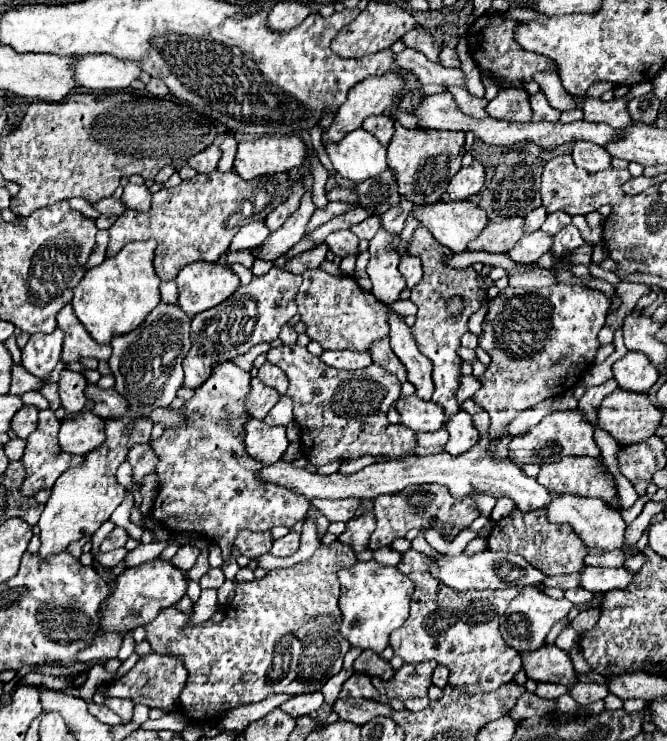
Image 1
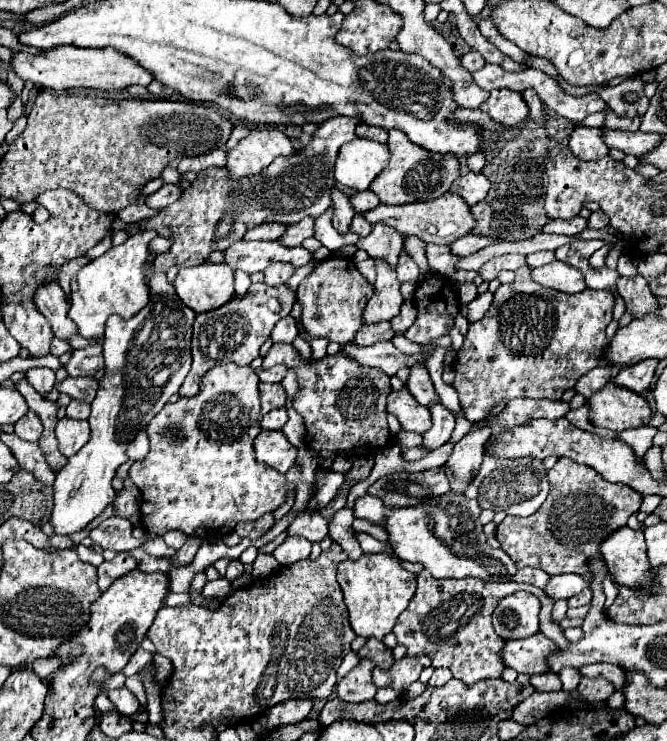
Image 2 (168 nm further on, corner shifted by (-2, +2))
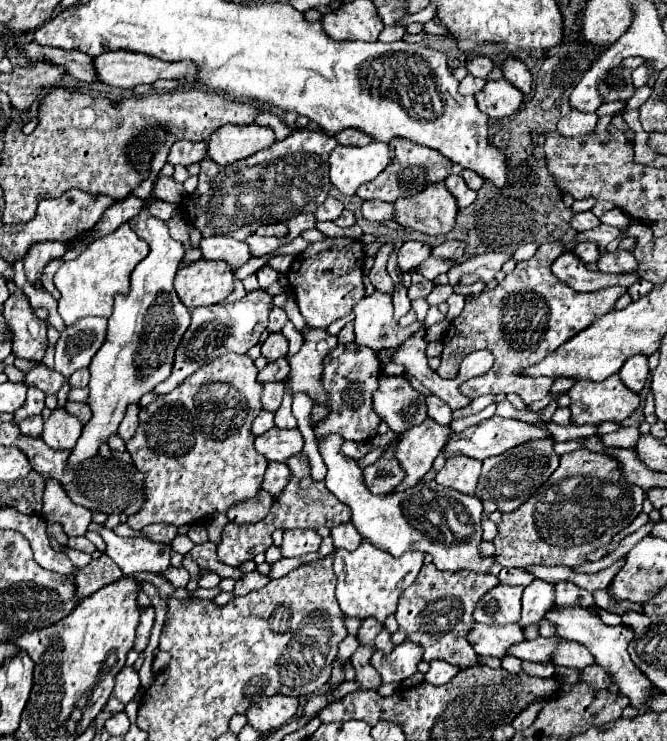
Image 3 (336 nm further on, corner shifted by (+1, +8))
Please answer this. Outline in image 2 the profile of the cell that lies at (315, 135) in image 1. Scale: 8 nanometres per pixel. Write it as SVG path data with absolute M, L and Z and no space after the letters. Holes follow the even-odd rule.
M332 186L332 204L334 204L334 208L336 208L334 218L332 218L334 228L336 228L340 234L350 232L350 222L352 222L356 210L354 210L352 204L348 202L346 194L342 194L336 186Z

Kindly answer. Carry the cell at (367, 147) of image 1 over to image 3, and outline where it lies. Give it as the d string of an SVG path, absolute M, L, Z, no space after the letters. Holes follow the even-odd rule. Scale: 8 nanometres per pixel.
M383 142L361 148L337 146L329 156L329 180L345 196L353 196L361 184L375 180L391 162L393 154Z

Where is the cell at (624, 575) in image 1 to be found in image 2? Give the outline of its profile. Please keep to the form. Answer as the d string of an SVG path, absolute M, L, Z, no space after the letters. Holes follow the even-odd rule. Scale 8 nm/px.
M558 574L558 576L550 578L550 584L546 586L546 594L550 598L554 598L554 600L558 600L558 598L570 598L570 596L582 592L588 586L590 584L580 574Z

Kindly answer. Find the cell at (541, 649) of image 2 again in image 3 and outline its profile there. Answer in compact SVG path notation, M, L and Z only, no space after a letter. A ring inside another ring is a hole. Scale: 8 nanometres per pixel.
M477 624L467 634L467 640L471 640L471 646L481 656L503 658L509 646L513 646L525 638L523 638L523 628L517 624L507 624L507 626Z

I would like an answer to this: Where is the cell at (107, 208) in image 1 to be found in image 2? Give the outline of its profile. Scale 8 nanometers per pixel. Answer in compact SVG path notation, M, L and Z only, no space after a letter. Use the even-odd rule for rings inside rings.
M132 204L132 206L124 208L124 210L120 210L118 218L122 222L126 222L126 224L134 224L134 222L140 222L142 218L152 218L154 214L158 214L158 210L152 210L146 204Z

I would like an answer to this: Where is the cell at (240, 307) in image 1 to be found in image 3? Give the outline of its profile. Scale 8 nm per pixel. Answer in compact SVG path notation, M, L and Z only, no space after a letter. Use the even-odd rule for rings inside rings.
M263 290L249 292L245 298L233 302L233 304L217 304L217 306L205 306L205 308L195 308L191 312L191 326L183 334L183 340L175 352L173 360L173 372L163 384L155 386L155 394L167 394L173 388L177 388L187 376L197 372L201 366L207 362L229 354L247 354L251 346L259 342L259 336L267 328L267 316L271 312L271 296Z

